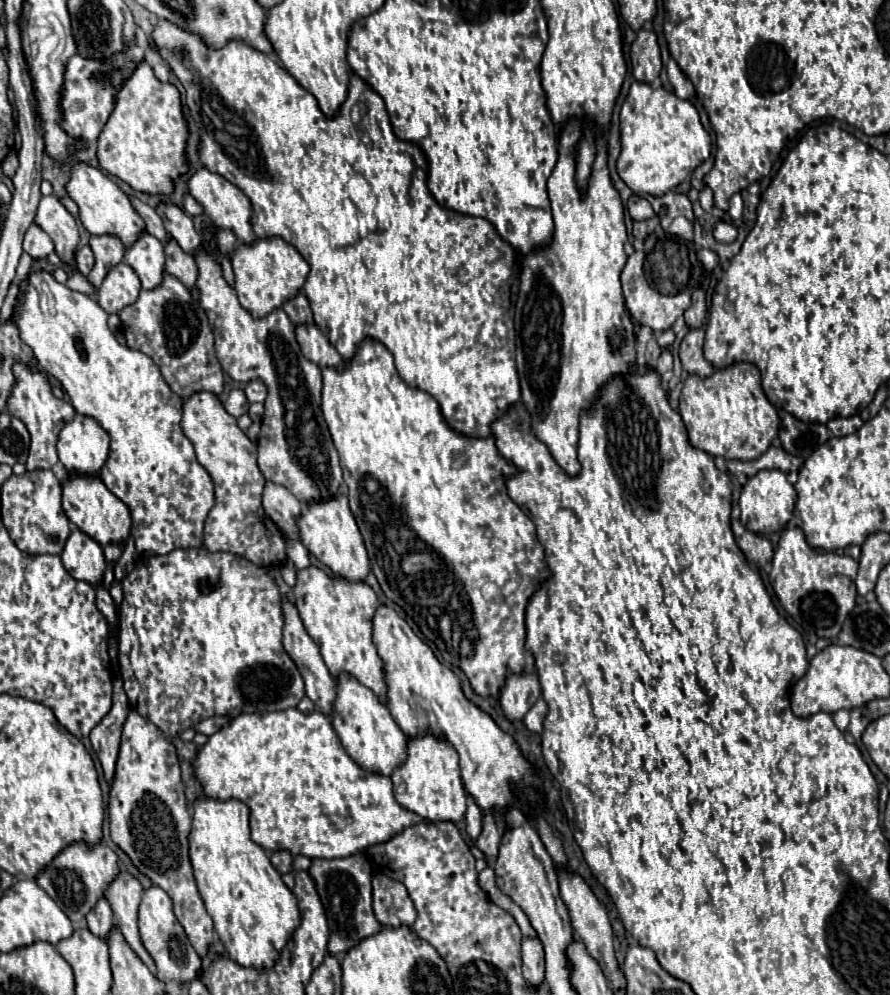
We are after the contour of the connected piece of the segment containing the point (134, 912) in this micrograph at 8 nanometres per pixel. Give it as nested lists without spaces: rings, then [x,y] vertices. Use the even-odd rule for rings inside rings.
[[[120,871],[118,881],[114,881],[114,885],[110,885],[110,889],[106,891],[106,899],[114,911],[116,929],[122,933],[124,941],[144,961],[144,965],[152,973],[156,973],[156,965],[144,949],[138,933],[138,907],[142,899],[142,885],[126,871]]]

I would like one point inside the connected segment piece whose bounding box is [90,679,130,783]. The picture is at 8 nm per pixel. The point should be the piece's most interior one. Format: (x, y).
(105, 737)

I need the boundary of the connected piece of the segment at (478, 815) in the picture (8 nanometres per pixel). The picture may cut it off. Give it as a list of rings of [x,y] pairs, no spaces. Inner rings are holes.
[[[468,797],[468,811],[466,811],[466,835],[476,841],[482,833],[482,809],[474,803],[472,797]]]

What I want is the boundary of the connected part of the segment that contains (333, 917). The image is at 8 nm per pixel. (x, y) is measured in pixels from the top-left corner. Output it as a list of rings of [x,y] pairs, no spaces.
[[[356,853],[344,859],[312,859],[312,865],[308,869],[312,875],[318,895],[322,899],[328,927],[330,927],[330,939],[328,939],[328,953],[338,957],[346,955],[350,949],[354,949],[362,939],[368,939],[382,931],[382,925],[374,917],[372,911],[372,863],[364,853]]]

